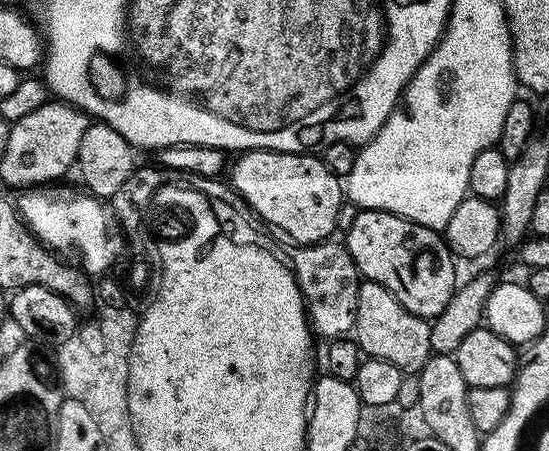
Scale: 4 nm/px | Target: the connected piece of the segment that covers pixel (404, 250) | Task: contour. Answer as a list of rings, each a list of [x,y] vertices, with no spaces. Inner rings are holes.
[[[362,209],[355,215],[355,223],[344,230],[343,243],[364,280],[387,287],[407,311],[420,317],[432,319],[440,315],[458,288],[455,258],[445,246],[444,236],[406,217]]]

